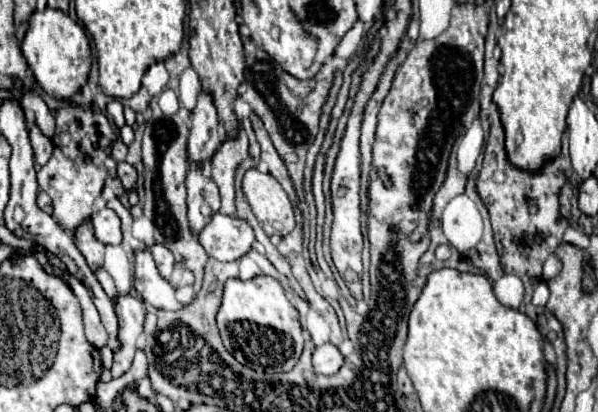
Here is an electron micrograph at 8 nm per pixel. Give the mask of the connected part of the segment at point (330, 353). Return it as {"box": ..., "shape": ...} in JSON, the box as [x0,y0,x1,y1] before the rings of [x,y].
{"box":[313,343,343,375],"shape":[[[325,343],[325,345],[315,347],[315,351],[313,351],[315,373],[333,375],[341,369],[341,365],[343,365],[343,355],[333,343]]]}

